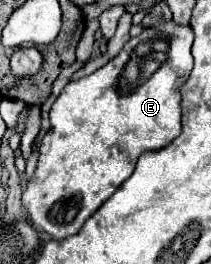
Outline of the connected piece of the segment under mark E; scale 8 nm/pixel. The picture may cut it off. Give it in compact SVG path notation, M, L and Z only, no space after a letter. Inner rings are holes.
M159 22L153 28L145 30L141 36L131 38L119 56L113 58L113 62L107 62L103 68L95 70L93 74L69 82L63 92L57 96L49 110L51 130L41 140L41 154L37 162L37 170L33 178L27 182L27 188L23 192L23 204L29 212L29 218L35 226L39 226L49 238L63 240L67 236L73 236L81 230L83 222L129 178L135 170L135 162L143 152L149 150L161 150L167 146L173 138L181 132L181 88L185 80L189 78L189 72L193 68L193 56L191 56L191 44L193 44L193 30L189 26L179 26L175 22ZM147 40L165 40L169 44L167 60L157 68L157 72L143 82L135 92L129 92L125 96L119 94L119 76L125 68L125 64L131 58L131 52Z

